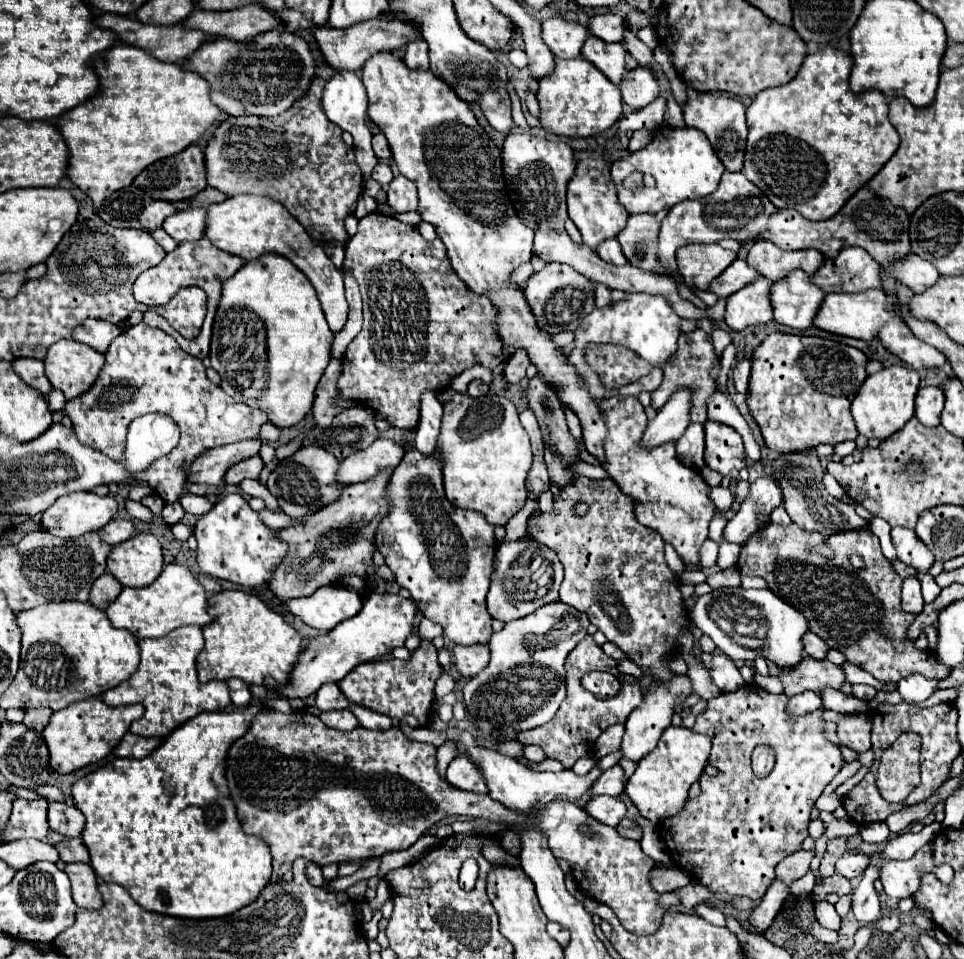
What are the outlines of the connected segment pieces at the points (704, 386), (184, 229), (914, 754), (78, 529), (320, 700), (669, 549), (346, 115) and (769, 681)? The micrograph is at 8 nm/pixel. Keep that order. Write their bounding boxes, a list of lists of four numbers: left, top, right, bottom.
[[652,329,716,423],[162,207,206,243],[876,733,921,803],[42,493,118,537],[316,683,350,711],[664,543,683,576],[322,71,378,177],[746,661,783,693]]

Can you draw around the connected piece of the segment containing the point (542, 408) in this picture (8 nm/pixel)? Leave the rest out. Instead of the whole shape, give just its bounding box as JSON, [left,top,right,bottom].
[524,377,580,489]

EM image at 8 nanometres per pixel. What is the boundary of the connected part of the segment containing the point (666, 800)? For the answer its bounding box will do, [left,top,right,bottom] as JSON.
[624,725,710,823]

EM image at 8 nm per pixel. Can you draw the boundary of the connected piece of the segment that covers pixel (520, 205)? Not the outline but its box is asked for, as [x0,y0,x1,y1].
[502,131,726,321]

